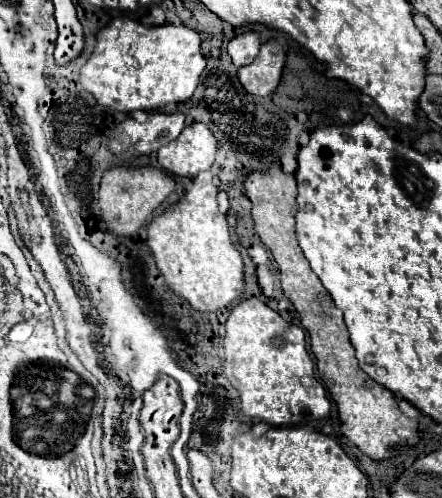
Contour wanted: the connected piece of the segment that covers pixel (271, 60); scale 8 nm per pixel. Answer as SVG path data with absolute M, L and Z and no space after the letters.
M267 41L255 63L241 67L239 69L239 81L243 85L243 89L251 95L259 95L259 97L269 97L273 95L273 91L279 85L281 79L281 71L285 65L285 57L287 53L281 49L281 45L277 41Z

